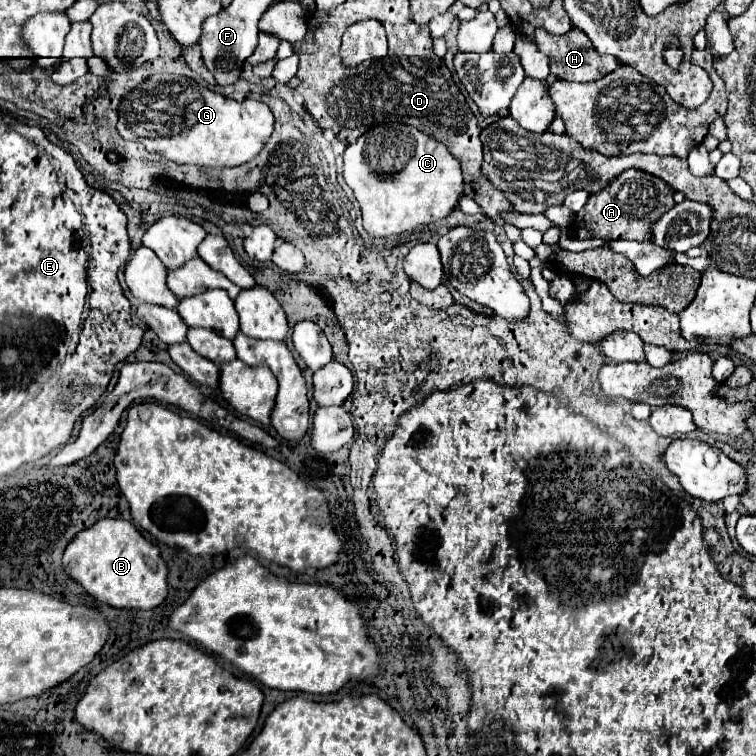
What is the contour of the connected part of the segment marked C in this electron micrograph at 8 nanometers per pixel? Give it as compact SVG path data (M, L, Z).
M399 122L389 126L375 126L363 136L359 136L355 144L347 146L343 160L343 178L361 206L363 228L369 232L369 236L375 238L387 238L391 234L401 234L417 226L443 220L455 210L459 198L463 196L465 182L459 162L441 142L413 126L405 126Z

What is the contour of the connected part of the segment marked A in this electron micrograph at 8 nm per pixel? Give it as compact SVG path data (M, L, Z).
M625 170L619 174L609 186L601 192L591 194L585 208L575 214L571 226L567 228L579 240L587 238L607 238L607 240L637 240L637 242L651 242L649 228L653 228L653 220L659 220L669 208L673 208L673 188L665 184L657 176L649 176L641 170Z

